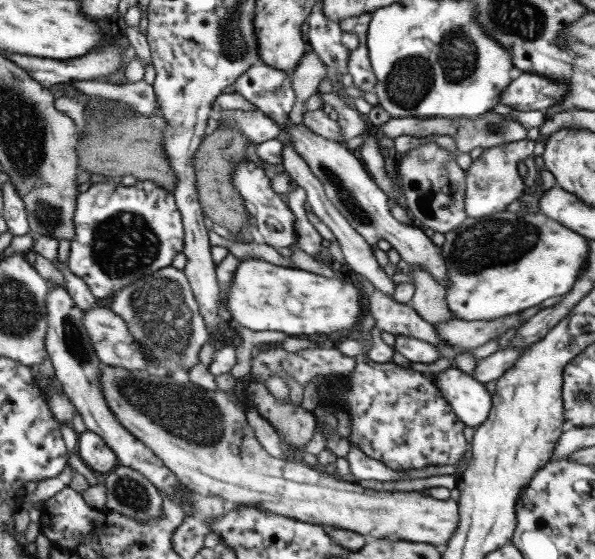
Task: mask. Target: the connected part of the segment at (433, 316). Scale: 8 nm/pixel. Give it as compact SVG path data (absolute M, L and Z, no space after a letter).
M421 265L406 267L406 273L410 274L415 291L411 300L411 307L431 324L455 320L450 314L446 302L444 286L438 284L434 277Z

